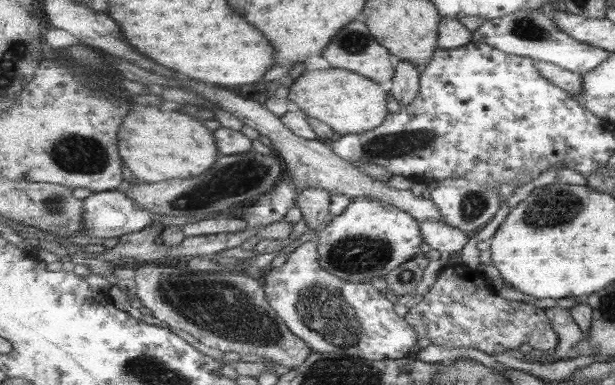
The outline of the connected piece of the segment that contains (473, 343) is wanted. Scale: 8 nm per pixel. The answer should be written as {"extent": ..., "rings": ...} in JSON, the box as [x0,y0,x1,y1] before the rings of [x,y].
{"extent":[405,263,560,356],"rings":[[[460,263],[449,264],[439,273],[436,282],[430,286],[418,304],[409,309],[405,319],[416,329],[420,338],[428,338],[431,344],[448,348],[476,348],[491,356],[494,353],[507,352],[508,349],[518,350],[523,343],[527,343],[531,348],[553,352],[560,339],[545,309],[521,301],[506,300],[497,294],[491,280],[480,269],[473,271]]]}

